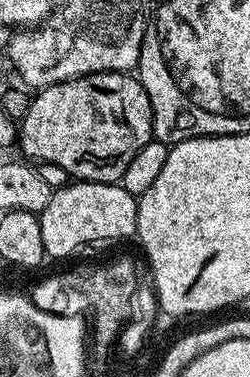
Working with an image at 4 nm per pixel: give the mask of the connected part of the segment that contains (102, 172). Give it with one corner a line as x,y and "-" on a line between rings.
129,72
89,73
48,85
33,94
28,115
20,119
20,146
34,163
55,164
80,181
99,181
105,185
121,182
128,163
136,151
152,140
156,133
156,114
150,109
150,100
141,80

